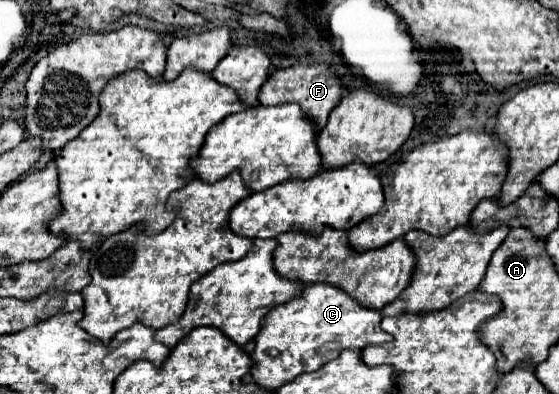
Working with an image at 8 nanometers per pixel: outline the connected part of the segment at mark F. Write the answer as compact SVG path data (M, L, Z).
M311 64L311 66L291 66L285 70L275 70L265 86L261 86L259 102L261 106L279 106L279 104L299 104L303 114L315 124L317 130L321 130L327 124L327 118L331 110L339 104L343 94L343 88L337 80L337 76L331 72L331 68L323 64Z

